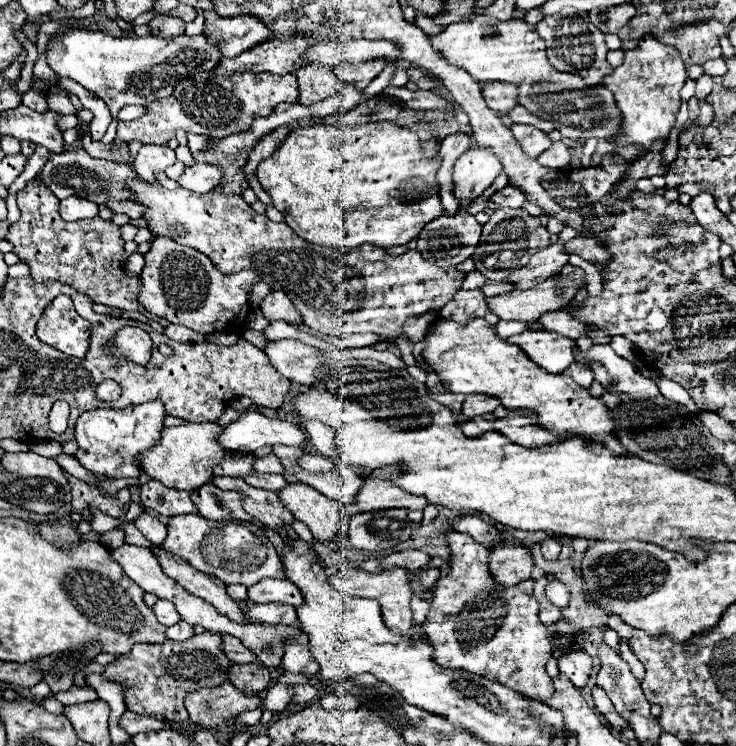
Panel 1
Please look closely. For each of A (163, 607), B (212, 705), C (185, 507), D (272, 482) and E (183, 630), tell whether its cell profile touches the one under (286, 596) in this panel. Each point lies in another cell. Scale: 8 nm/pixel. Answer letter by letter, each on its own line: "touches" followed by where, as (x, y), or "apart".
A: apart
B: apart
C: apart
D: apart
E: apart

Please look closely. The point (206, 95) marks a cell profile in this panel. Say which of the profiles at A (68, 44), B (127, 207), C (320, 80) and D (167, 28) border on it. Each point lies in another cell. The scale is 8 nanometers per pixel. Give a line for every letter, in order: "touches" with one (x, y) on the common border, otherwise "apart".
A: touches (177, 82)
B: apart
C: touches (297, 86)
D: apart

